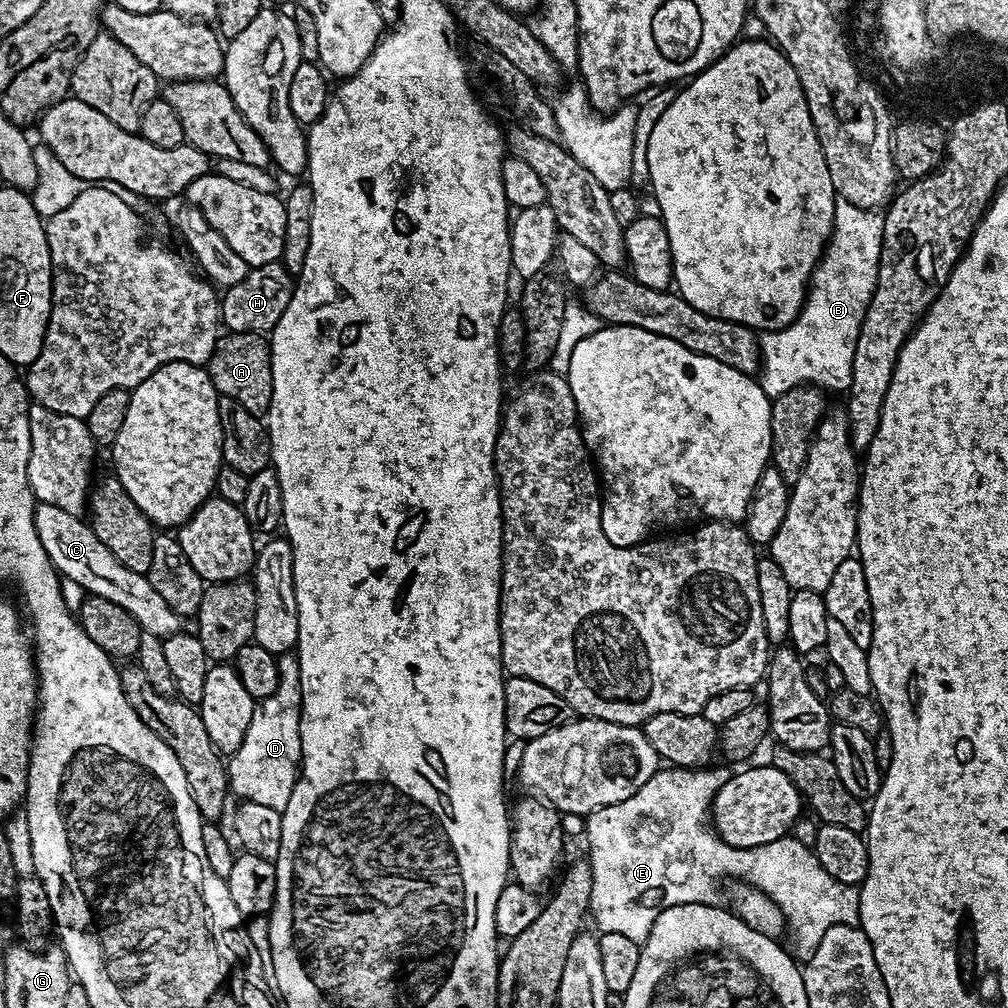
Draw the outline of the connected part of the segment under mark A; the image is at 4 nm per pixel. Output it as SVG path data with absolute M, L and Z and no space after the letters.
M228 332L216 341L216 349L206 365L208 376L220 396L234 398L238 406L246 406L250 414L267 417L274 390L272 377L272 346L258 332Z

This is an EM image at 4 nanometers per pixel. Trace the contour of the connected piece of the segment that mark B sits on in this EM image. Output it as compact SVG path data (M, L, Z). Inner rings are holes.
M837 199L834 206L832 235L828 237L820 263L812 271L812 278L800 315L794 318L794 322L790 322L790 326L779 328L777 332L763 333L759 337L761 366L758 383L768 397L775 398L786 394L786 390L805 386L815 386L821 390L833 388L840 394L847 393L852 384L854 346L858 342L858 334L862 330L862 322L870 306L870 298L876 289L883 233L884 218L879 211L859 208L850 202Z

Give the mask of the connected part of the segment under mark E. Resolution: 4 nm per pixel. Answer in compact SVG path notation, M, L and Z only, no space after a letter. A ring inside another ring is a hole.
M721 765L714 769L712 766L699 769L661 767L650 778L650 782L630 794L630 798L588 813L586 856L592 861L594 874L591 919L596 919L600 932L623 934L625 938L641 945L650 934L650 926L654 926L659 909L679 904L716 904L716 883L723 876L736 876L732 878L739 878L759 892L765 892L776 903L778 910L782 910L787 935L792 935L791 951L797 961L806 962L814 954L818 942L822 942L822 934L826 934L830 926L859 925L859 887L838 882L838 878L830 878L830 874L822 870L822 862L818 862L815 851L802 846L802 842L792 839L791 835L753 848L735 848L726 843L709 827L713 799L732 775L731 769L726 768L727 765Z

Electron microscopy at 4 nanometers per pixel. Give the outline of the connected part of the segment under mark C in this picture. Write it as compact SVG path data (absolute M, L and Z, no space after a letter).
M37 503L34 526L38 532L38 542L42 542L42 550L46 550L50 562L63 579L78 582L87 595L107 598L122 606L122 610L126 610L126 614L138 622L141 632L163 638L181 631L182 617L170 610L170 605L158 595L158 590L150 586L147 575L122 566L122 562L118 562L118 558L106 550L98 534L94 534L87 519L66 514L66 510L58 510L58 506Z

